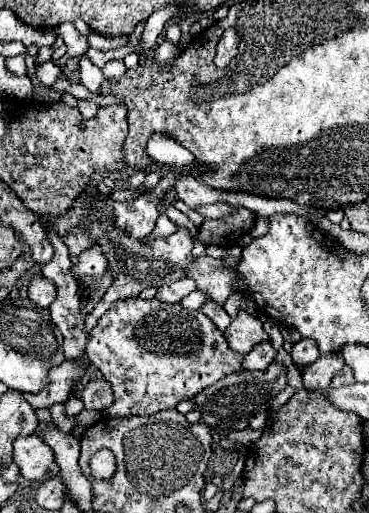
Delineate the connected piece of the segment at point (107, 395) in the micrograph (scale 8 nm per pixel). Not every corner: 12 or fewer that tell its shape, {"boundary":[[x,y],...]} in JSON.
{"boundary":[[90,381],[80,399],[86,411],[104,411],[112,405],[110,383]]}

